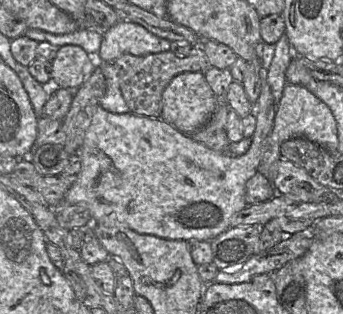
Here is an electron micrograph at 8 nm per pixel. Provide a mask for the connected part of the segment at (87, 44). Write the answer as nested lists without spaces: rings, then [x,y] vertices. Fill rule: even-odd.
[[[79,28],[72,33],[62,35],[48,33],[40,29],[33,29],[25,32],[23,36],[35,40],[38,43],[47,41],[59,48],[65,45],[80,46],[92,58],[96,58],[103,39],[103,33],[87,28]]]

